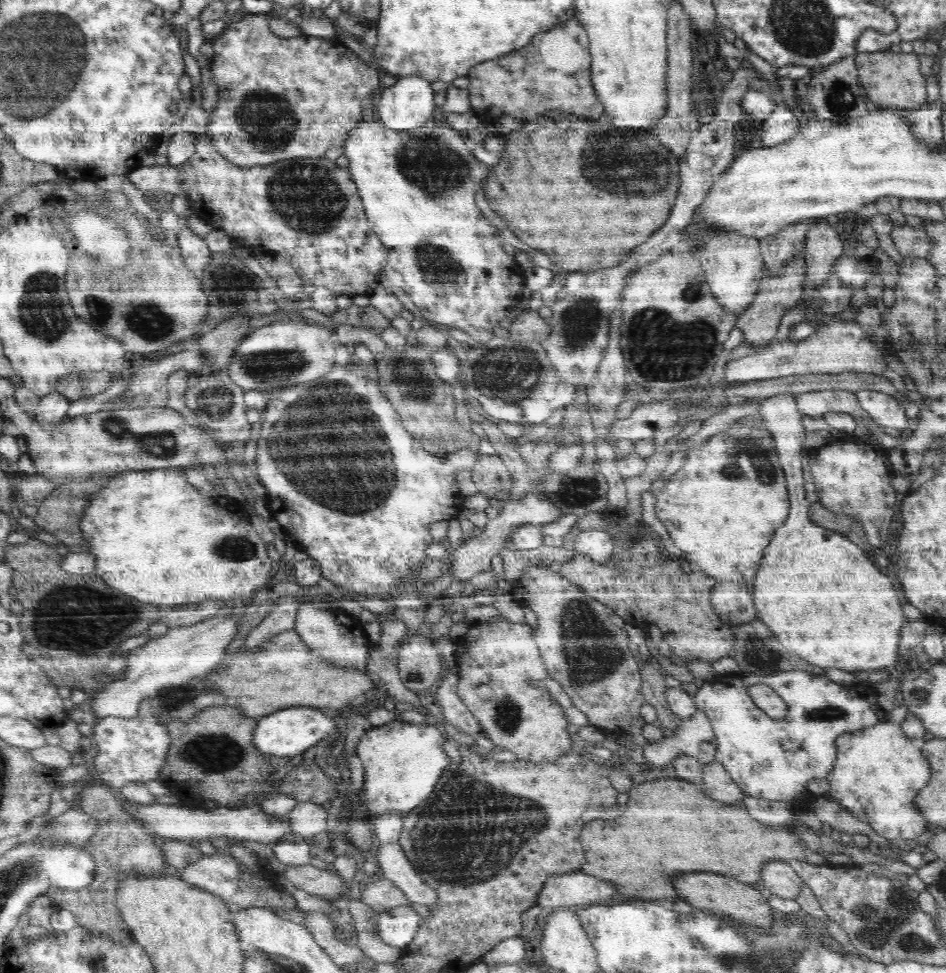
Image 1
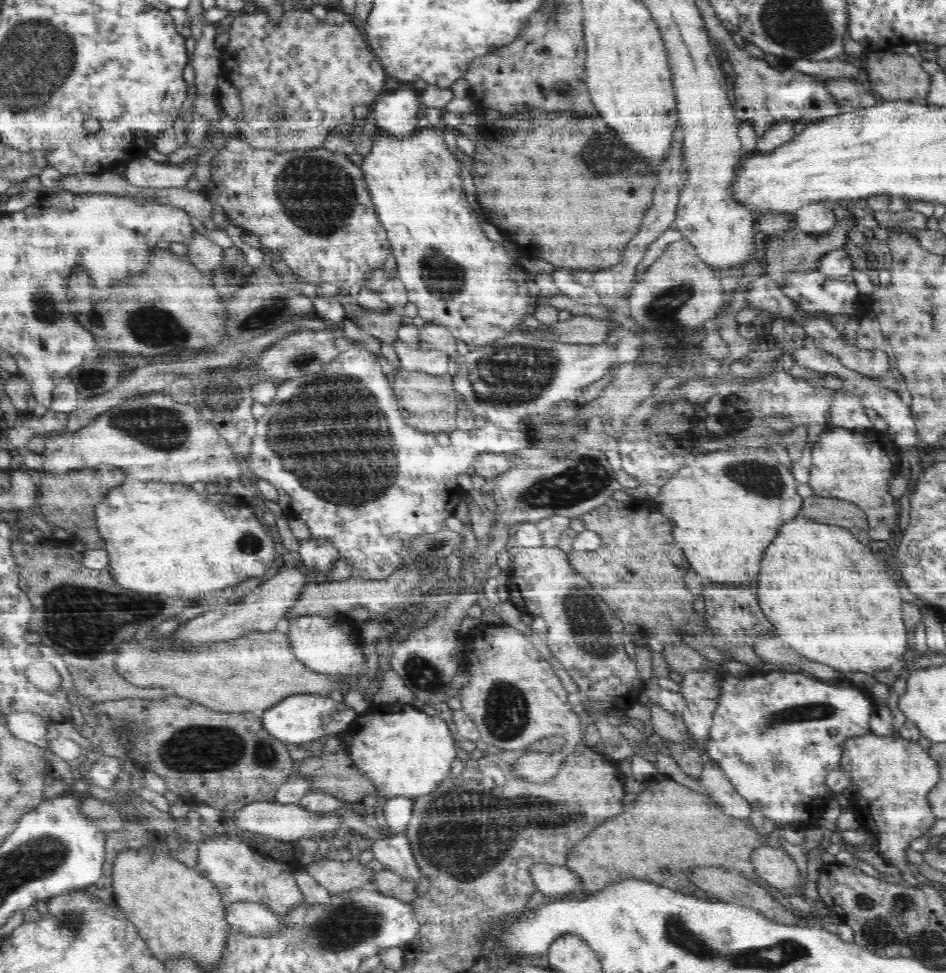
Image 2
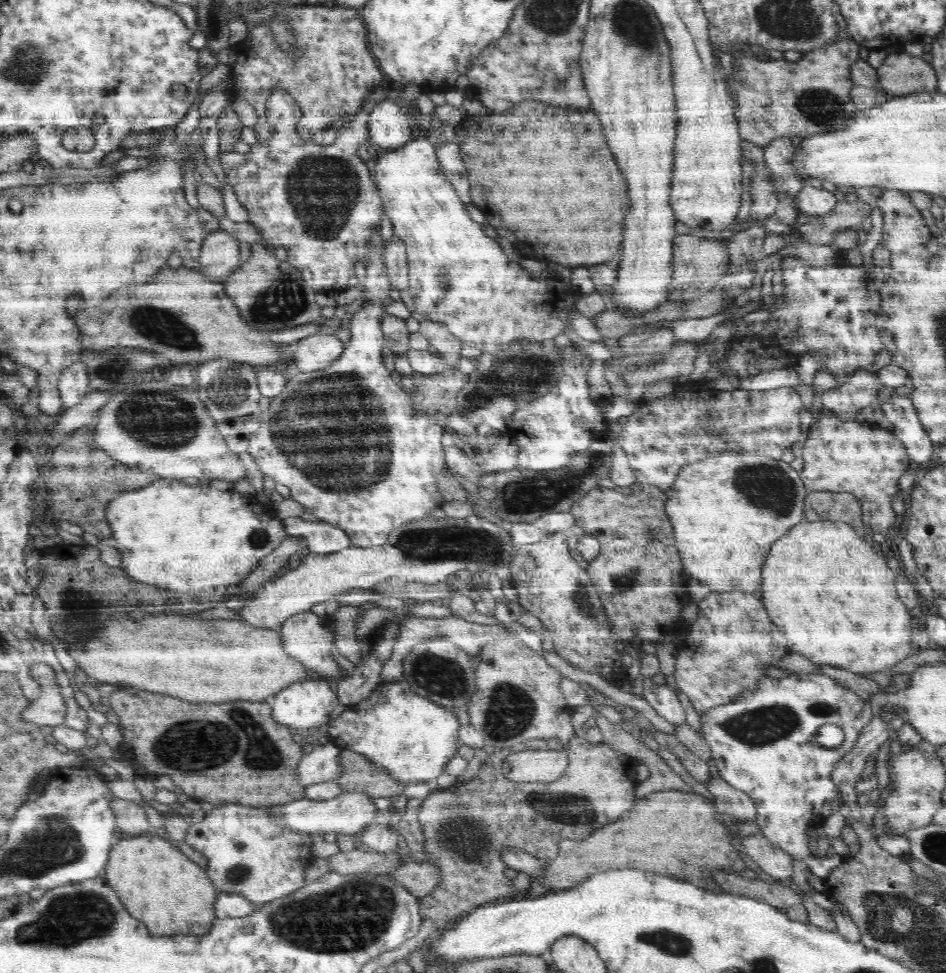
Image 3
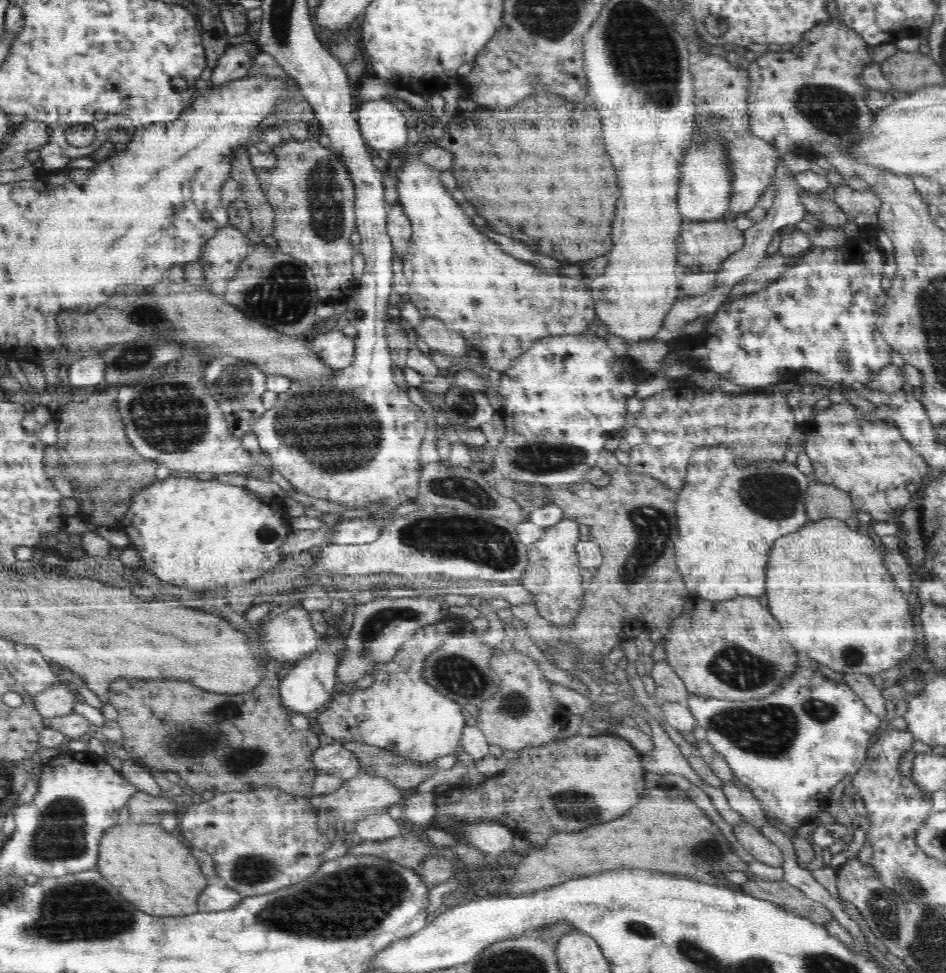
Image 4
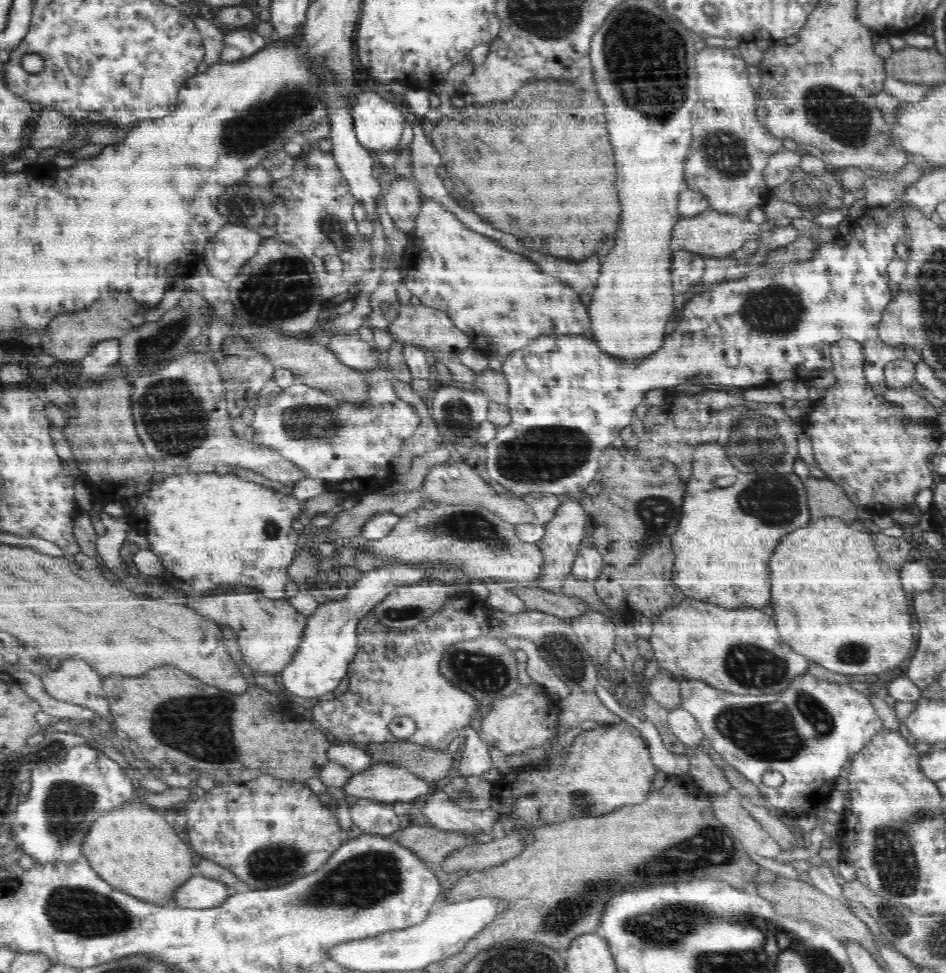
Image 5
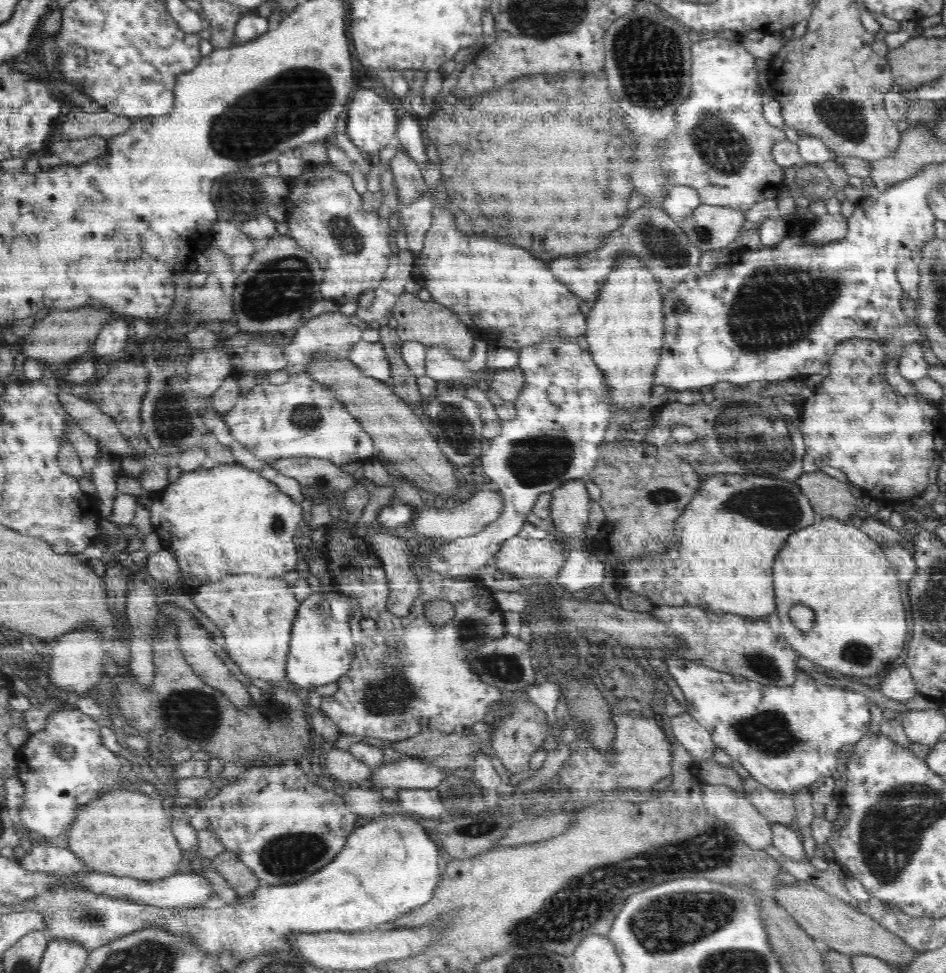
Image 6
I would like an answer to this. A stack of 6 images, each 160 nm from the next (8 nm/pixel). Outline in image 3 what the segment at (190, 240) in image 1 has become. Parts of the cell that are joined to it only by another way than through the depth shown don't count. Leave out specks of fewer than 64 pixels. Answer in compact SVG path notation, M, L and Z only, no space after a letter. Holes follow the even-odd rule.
M220 229L204 239L200 256L196 260L198 260L201 267L199 270L202 270L201 273L208 280L222 284L224 277L231 275L240 266L240 246L238 245L238 240Z

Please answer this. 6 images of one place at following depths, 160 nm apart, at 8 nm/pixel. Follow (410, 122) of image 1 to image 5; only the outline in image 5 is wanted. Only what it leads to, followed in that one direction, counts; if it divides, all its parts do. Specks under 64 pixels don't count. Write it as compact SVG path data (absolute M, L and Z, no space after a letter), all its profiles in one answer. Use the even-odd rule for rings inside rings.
M374 92L357 96L351 115L360 144L377 153L390 152L398 146L404 122L410 117Z

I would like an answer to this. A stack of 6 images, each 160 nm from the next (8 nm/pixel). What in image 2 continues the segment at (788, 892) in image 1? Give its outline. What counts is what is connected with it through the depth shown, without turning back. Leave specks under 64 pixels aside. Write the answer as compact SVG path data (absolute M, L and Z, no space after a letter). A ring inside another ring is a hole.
M780 844L773 848L759 847L752 853L750 860L755 868L755 874L781 892L784 888L799 885L800 876L797 864L788 853L782 850Z

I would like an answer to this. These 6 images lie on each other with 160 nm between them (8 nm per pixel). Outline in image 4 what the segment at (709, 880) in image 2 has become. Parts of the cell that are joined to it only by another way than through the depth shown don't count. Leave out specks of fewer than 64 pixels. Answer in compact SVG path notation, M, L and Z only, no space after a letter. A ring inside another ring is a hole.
M750 875L747 882L743 883L740 888L760 900L770 901L822 926L834 919L827 907L810 899L784 879L781 881L764 881L759 877Z

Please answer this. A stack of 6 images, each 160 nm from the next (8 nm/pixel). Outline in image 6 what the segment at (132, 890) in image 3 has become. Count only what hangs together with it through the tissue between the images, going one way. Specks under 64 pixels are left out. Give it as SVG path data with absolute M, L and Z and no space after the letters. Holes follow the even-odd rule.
M118 788L108 796L90 799L88 804L78 808L78 812L68 828L69 849L91 870L112 876L129 876L138 880L162 880L183 871L188 855L178 845L172 832L172 822L166 813L167 806L158 799L130 789Z

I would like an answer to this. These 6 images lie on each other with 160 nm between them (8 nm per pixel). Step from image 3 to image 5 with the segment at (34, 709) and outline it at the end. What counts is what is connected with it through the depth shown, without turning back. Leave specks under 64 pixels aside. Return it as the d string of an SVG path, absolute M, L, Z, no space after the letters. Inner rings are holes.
M66 657L59 669L48 669L41 677L50 697L92 709L98 718L111 714L110 701L103 689L102 676L86 660Z

